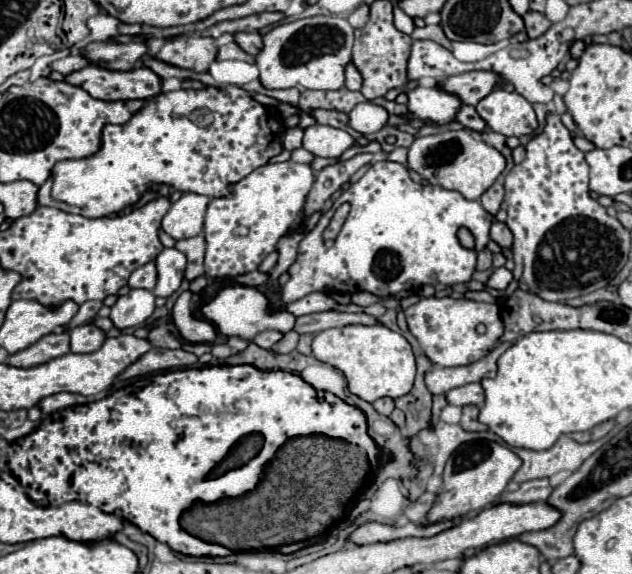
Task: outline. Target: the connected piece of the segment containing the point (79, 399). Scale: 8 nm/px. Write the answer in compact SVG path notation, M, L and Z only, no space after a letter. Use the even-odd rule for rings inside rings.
M56 393L56 395L50 395L50 397L42 399L42 401L38 403L38 407L40 407L46 415L50 415L50 413L54 413L54 411L58 411L58 409L72 407L72 405L84 405L84 403L88 403L88 399L86 399L84 395L74 395L74 393Z

